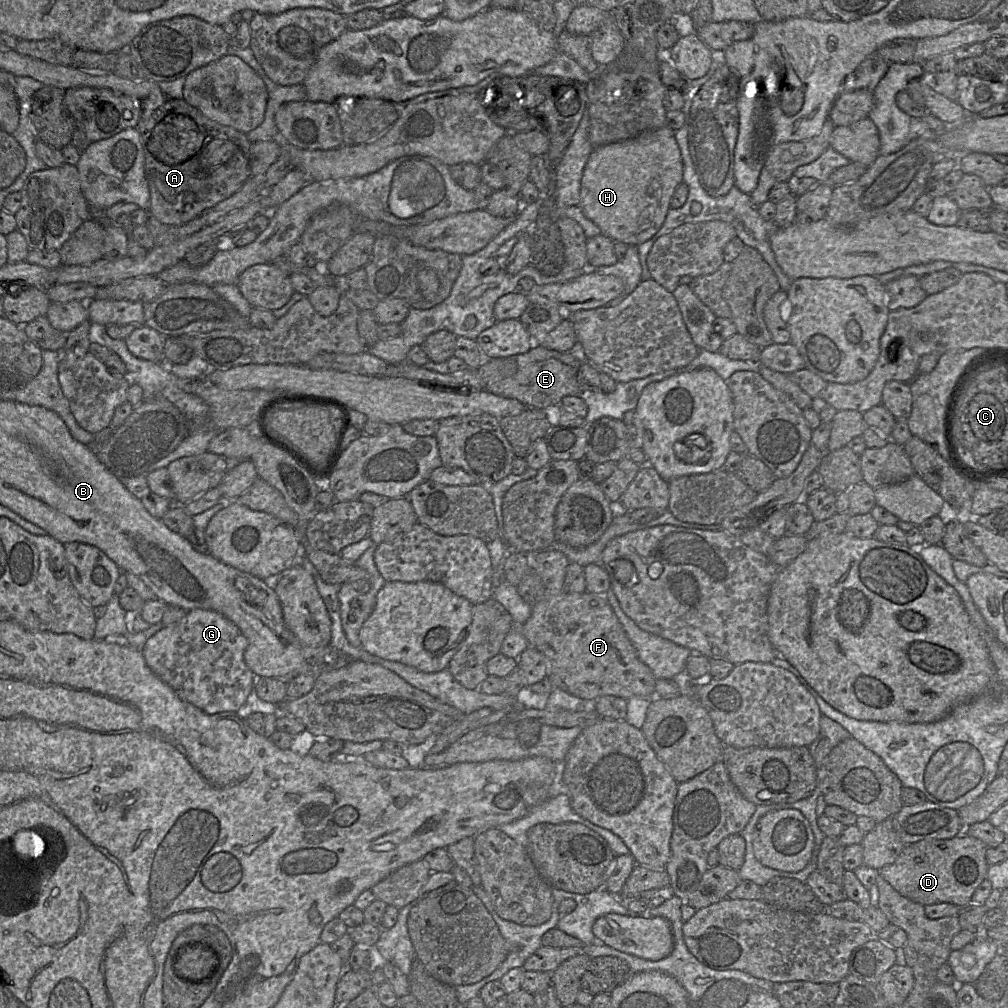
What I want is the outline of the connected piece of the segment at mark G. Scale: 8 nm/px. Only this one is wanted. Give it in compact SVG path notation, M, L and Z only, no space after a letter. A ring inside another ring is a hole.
M195 608L184 618L151 636L141 651L148 667L181 699L207 714L237 712L255 686L255 674L244 661L248 642L240 629L222 614Z

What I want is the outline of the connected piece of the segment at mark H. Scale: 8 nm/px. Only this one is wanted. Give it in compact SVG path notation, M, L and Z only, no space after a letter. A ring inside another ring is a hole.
M664 126L658 129L644 131L636 137L625 141L615 142L594 148L583 171L580 184L579 206L582 209L584 215L600 228L601 234L609 237L614 241L620 241L631 246L638 246L639 244L642 244L653 237L661 228L663 222L665 221L667 212L671 208L671 198L676 188L683 182L683 162L680 149L674 136L674 132L675 131L673 131L672 129Z

